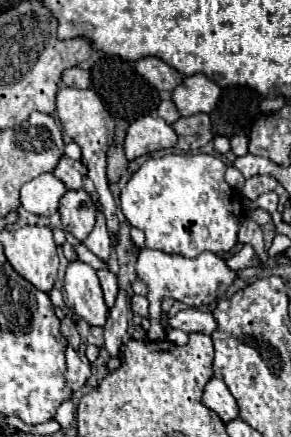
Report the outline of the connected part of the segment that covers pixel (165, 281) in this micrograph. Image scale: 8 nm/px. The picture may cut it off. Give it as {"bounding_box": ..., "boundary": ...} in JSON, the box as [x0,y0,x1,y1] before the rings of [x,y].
{"bounding_box":[136,249,238,341],"boundary":[[[142,249],[140,255],[138,255],[138,261],[136,261],[136,273],[138,277],[148,285],[148,319],[152,323],[150,331],[148,331],[148,337],[152,341],[162,341],[164,339],[164,333],[162,333],[162,327],[160,327],[160,303],[162,299],[166,297],[172,297],[176,301],[182,301],[186,303],[188,307],[206,307],[210,305],[212,301],[218,299],[218,291],[220,291],[220,297],[228,291],[228,287],[238,279],[236,271],[232,271],[224,259],[220,259],[218,255],[210,253],[210,251],[204,251],[200,253],[198,257],[194,259],[188,259],[188,257],[182,257],[182,255],[170,255],[170,253],[164,253],[164,251],[158,251],[158,249]]]}

